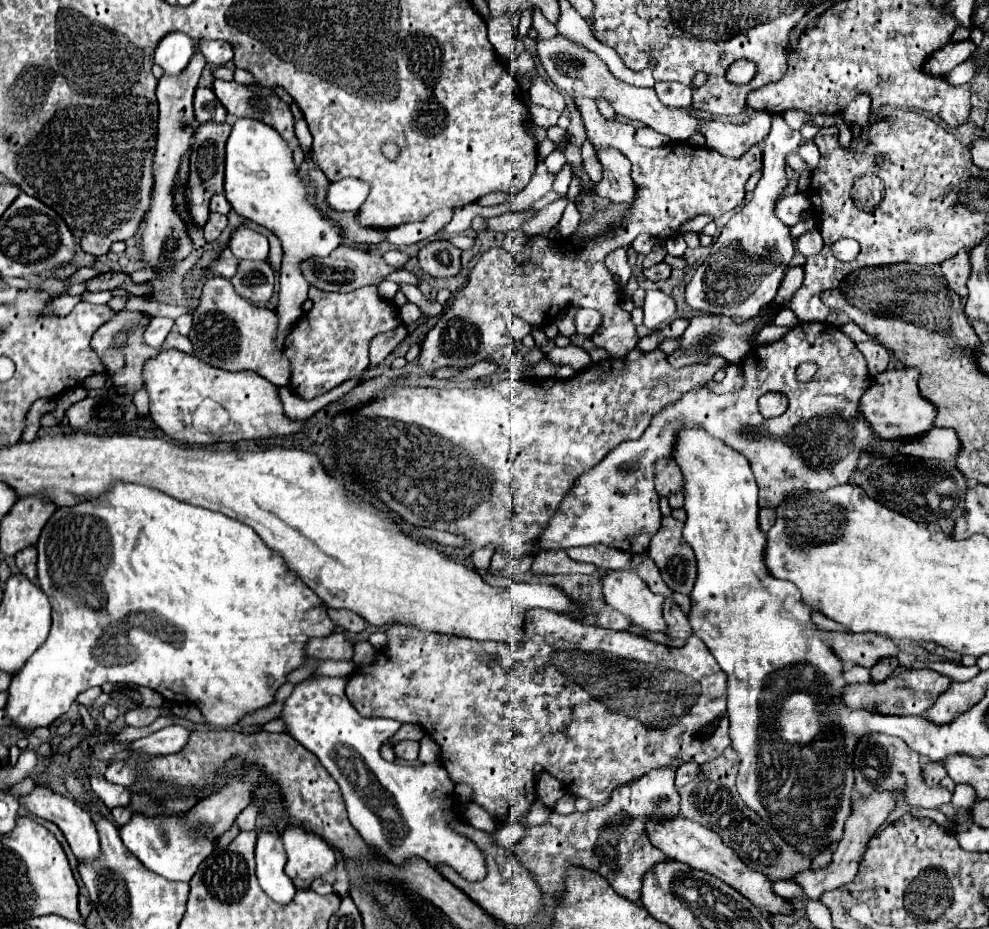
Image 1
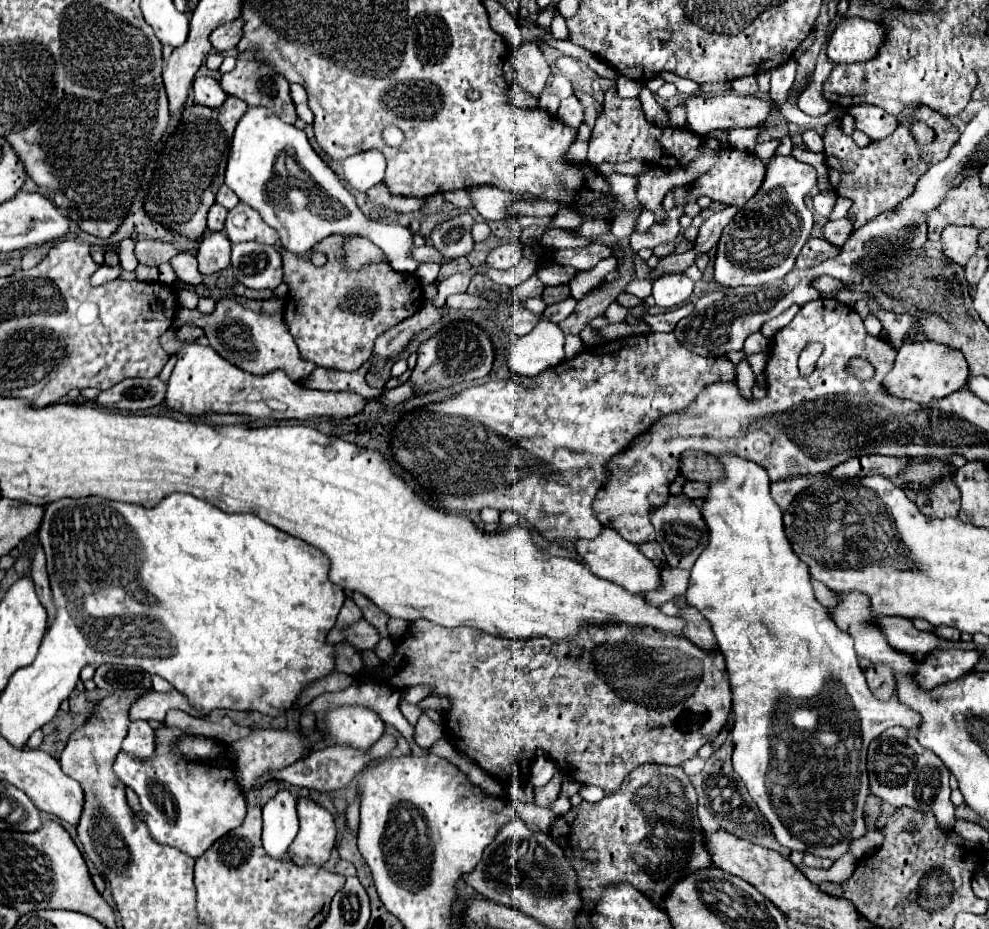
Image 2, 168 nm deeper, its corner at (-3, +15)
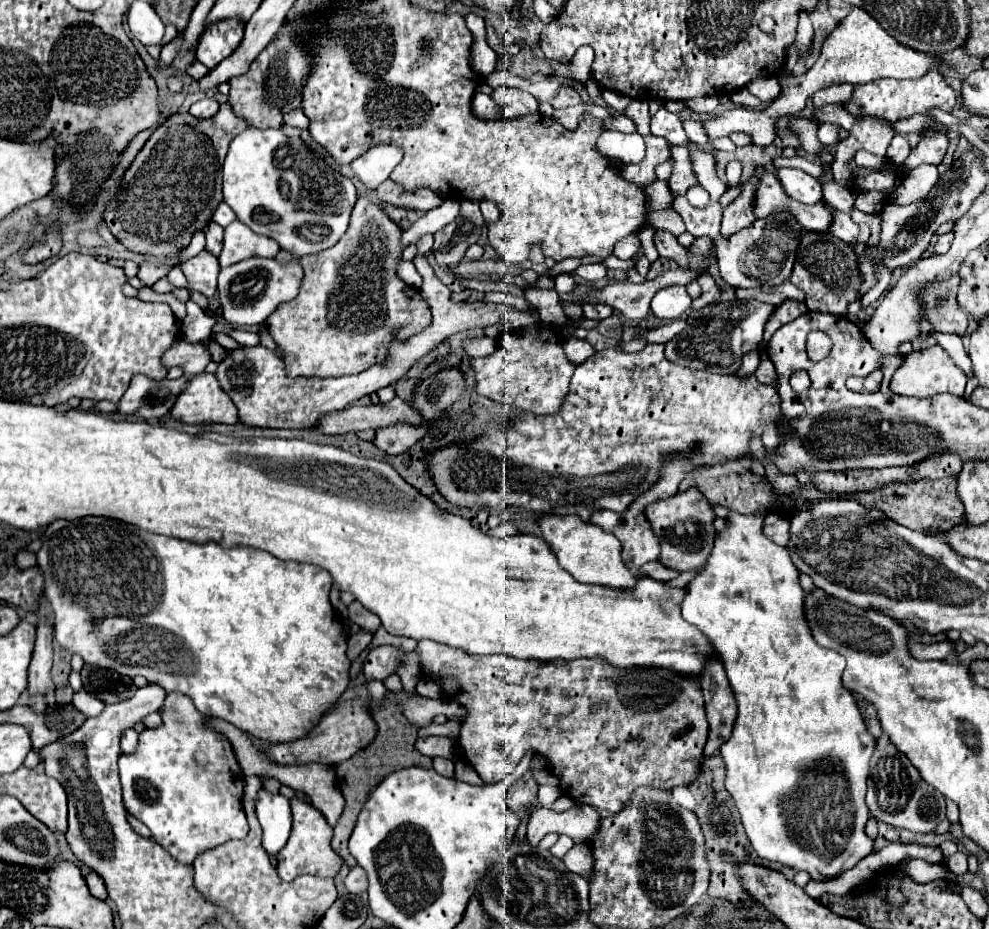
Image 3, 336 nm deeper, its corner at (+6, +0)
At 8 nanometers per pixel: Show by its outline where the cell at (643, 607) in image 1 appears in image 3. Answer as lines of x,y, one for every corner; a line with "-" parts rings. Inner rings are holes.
544,513
538,515
540,531
544,533
546,543
550,543
552,551
558,557
558,563
580,583
598,583
608,587
634,587
634,575
626,569
620,557
620,541
602,531
602,527
582,521
578,515
554,515

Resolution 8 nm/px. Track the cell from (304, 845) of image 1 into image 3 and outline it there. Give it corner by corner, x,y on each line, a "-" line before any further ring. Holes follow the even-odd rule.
290,799
292,805
292,833
288,843
284,845
284,849
278,853
278,865
276,871
284,881
292,881
298,875
316,875
316,877
336,877
340,867
344,865
344,861
340,859
340,855
330,847
332,841
332,827
328,825
328,821
324,819
324,815
310,805
308,801
302,799

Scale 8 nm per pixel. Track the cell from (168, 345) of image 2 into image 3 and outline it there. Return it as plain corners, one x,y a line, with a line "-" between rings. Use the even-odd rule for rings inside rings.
182,341
178,343
178,347
172,347
172,351
168,351
164,355
164,363
166,367
184,367
186,375
198,375
204,371
204,367
212,361
212,355
208,351
208,343
200,341
200,343
188,343

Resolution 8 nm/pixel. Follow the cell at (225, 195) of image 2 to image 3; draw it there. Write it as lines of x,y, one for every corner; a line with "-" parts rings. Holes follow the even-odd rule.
220,203
218,209
214,211
214,217
212,217
212,221
216,221
216,223
222,225
222,227
230,225
234,219
236,219
236,213
234,213
226,203

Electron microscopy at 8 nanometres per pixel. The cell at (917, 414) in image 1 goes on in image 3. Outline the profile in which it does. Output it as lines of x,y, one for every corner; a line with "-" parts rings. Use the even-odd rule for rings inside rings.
926,345
918,347
914,353
910,353
902,367
894,373
894,379
890,383
890,389
898,395
908,395
908,397
930,397
938,393
952,393
962,397
966,389
966,373
954,365
950,355
940,347
940,345

